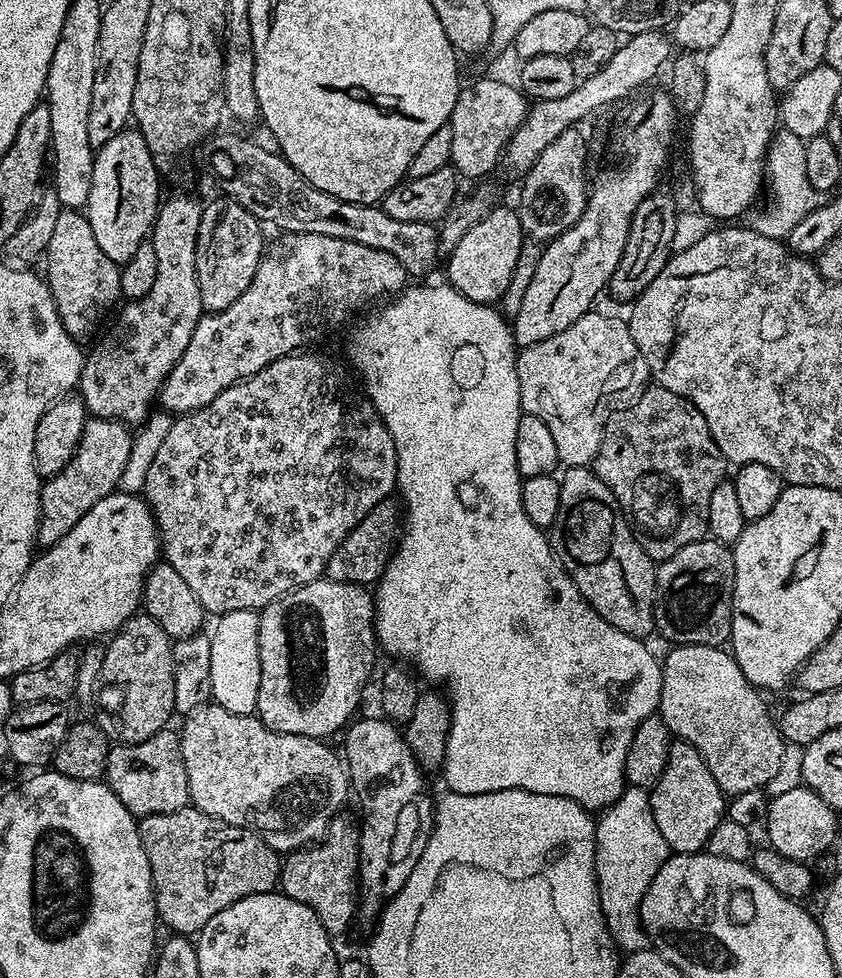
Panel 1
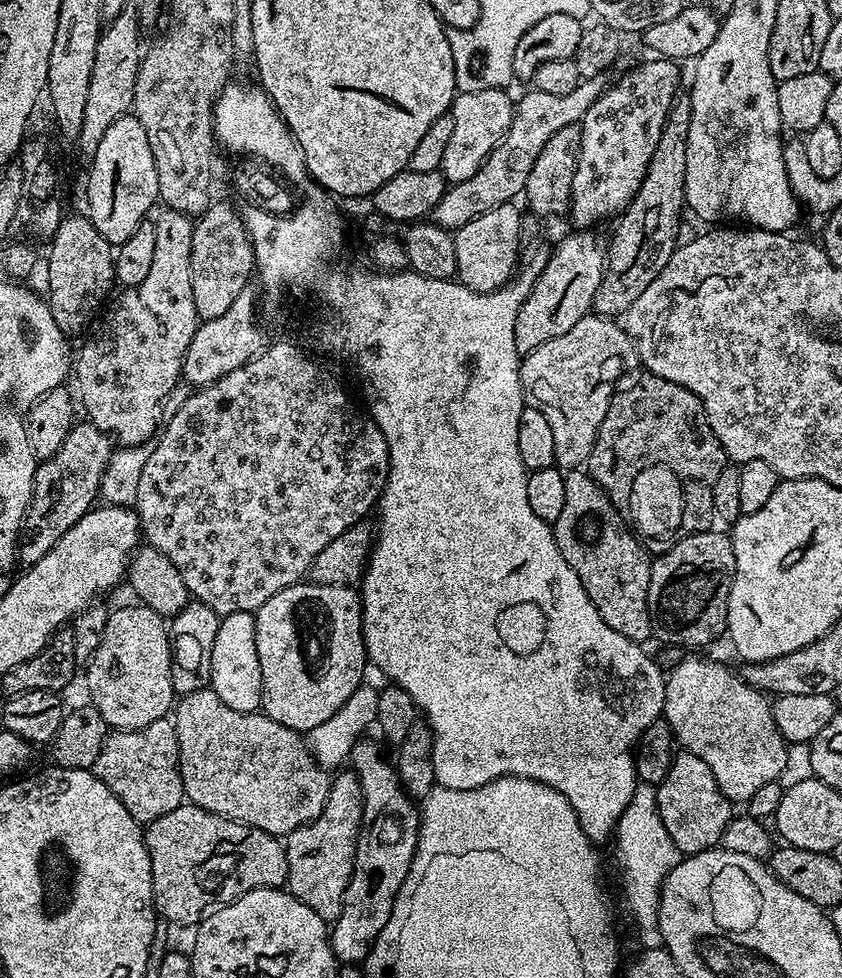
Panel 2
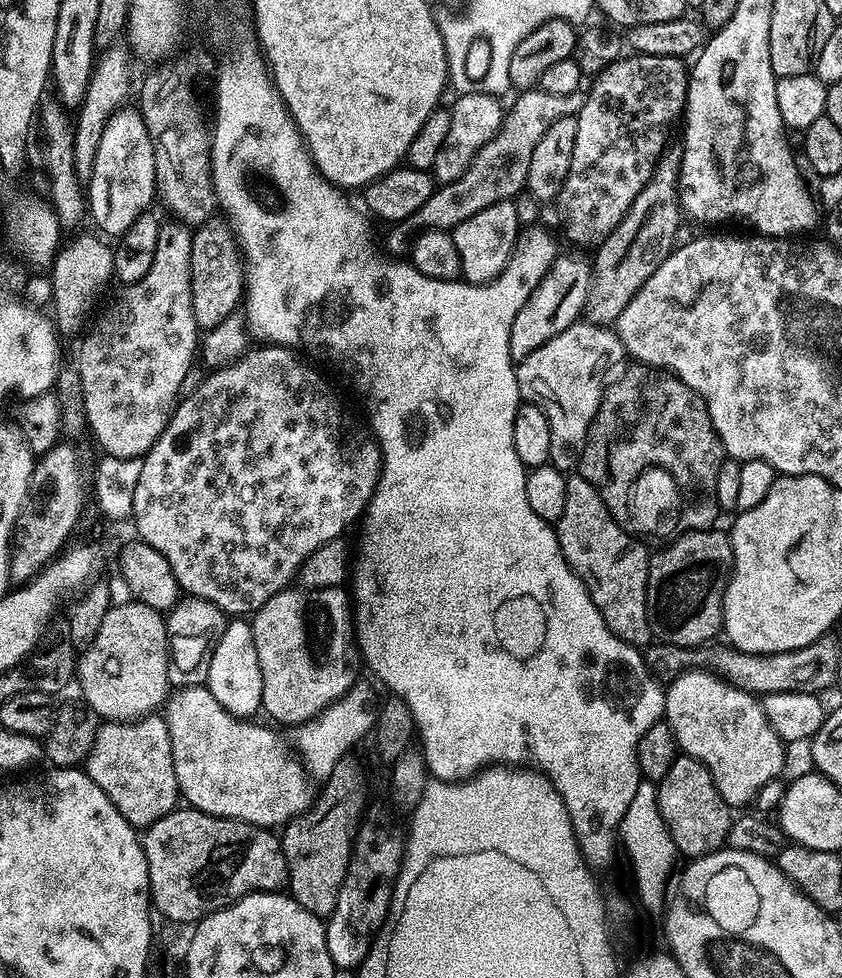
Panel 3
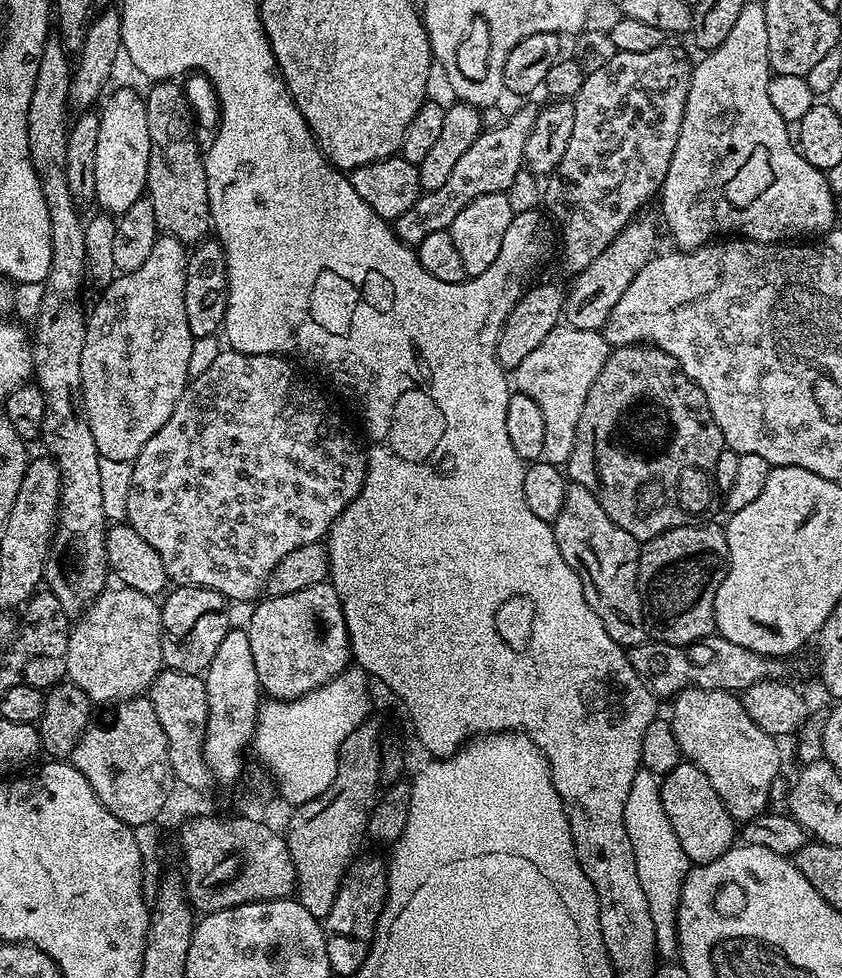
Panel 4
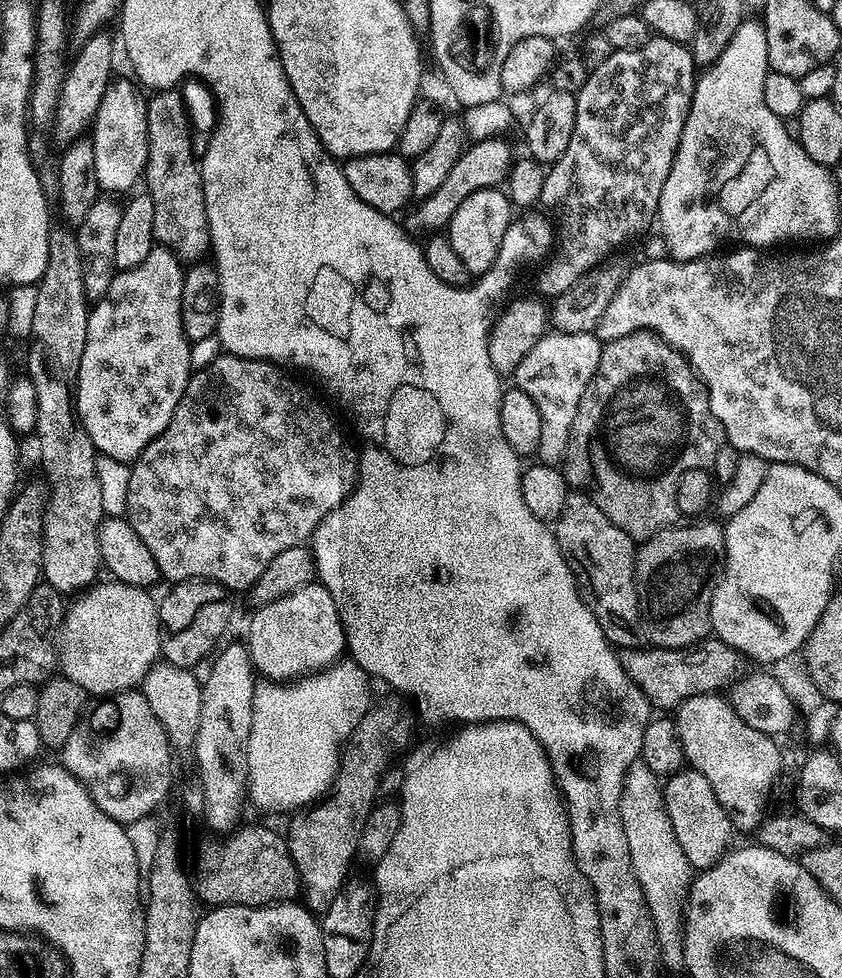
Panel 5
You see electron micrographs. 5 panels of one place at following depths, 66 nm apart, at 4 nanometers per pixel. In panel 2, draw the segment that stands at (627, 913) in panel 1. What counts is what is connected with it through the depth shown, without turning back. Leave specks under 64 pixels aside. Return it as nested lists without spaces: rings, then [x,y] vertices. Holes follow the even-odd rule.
[[[637,783],[630,798],[630,806],[622,810],[614,833],[616,844],[616,864],[620,867],[620,880],[624,883],[624,900],[628,903],[628,912],[640,931],[641,945],[644,948],[661,947],[658,917],[660,915],[660,891],[664,879],[674,870],[678,853],[667,839],[661,838],[662,814],[658,814],[656,790],[653,785]],[[656,839],[660,840],[656,840]],[[652,840],[656,840],[652,844]]]

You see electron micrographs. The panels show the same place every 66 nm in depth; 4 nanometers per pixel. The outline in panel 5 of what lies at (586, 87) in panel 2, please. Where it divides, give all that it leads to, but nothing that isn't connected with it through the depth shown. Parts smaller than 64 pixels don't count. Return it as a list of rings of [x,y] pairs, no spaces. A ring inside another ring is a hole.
[[[495,138],[469,143],[454,162],[454,166],[451,167],[450,174],[446,176],[442,186],[416,204],[418,205],[416,212],[412,212],[408,216],[407,231],[416,234],[416,231],[421,228],[424,234],[439,233],[441,230],[447,229],[454,210],[458,210],[458,206],[462,206],[462,202],[466,202],[466,198],[470,198],[470,194],[483,188],[495,188],[501,185],[509,173],[510,163],[514,158],[514,154],[508,149],[506,140]]]

